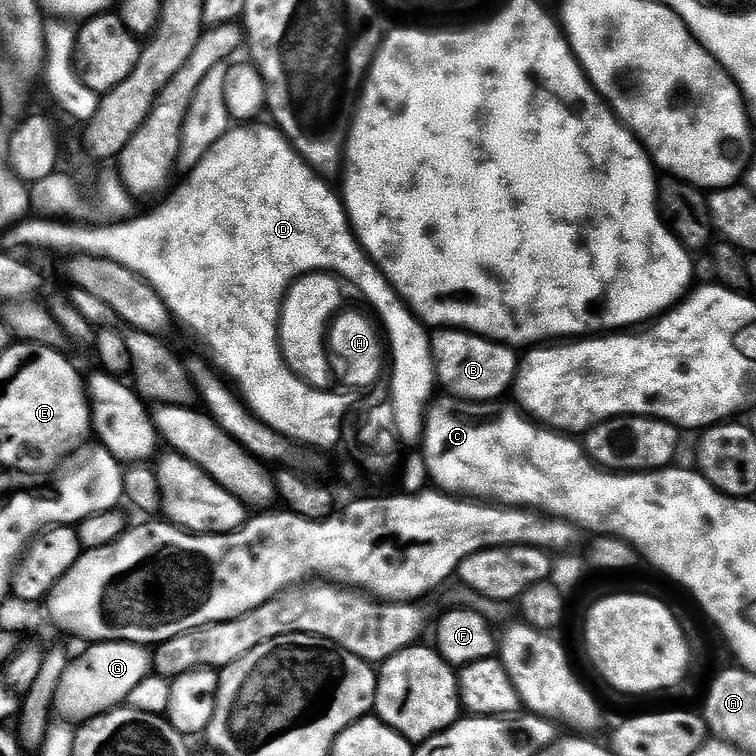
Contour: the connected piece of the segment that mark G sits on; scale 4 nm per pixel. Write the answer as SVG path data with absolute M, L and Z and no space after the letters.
M106 640L89 643L85 648L88 649L77 660L69 663L58 684L54 716L68 726L87 724L96 716L121 707L130 690L134 690L134 686L146 679L154 668L153 653L143 644Z

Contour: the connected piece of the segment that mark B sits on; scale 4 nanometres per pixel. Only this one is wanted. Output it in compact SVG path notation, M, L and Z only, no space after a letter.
M445 328L431 337L432 365L436 368L439 387L445 388L453 400L471 400L474 404L496 402L504 391L516 383L518 367L517 349L507 344L497 344L477 336L475 332L466 332L458 328Z

